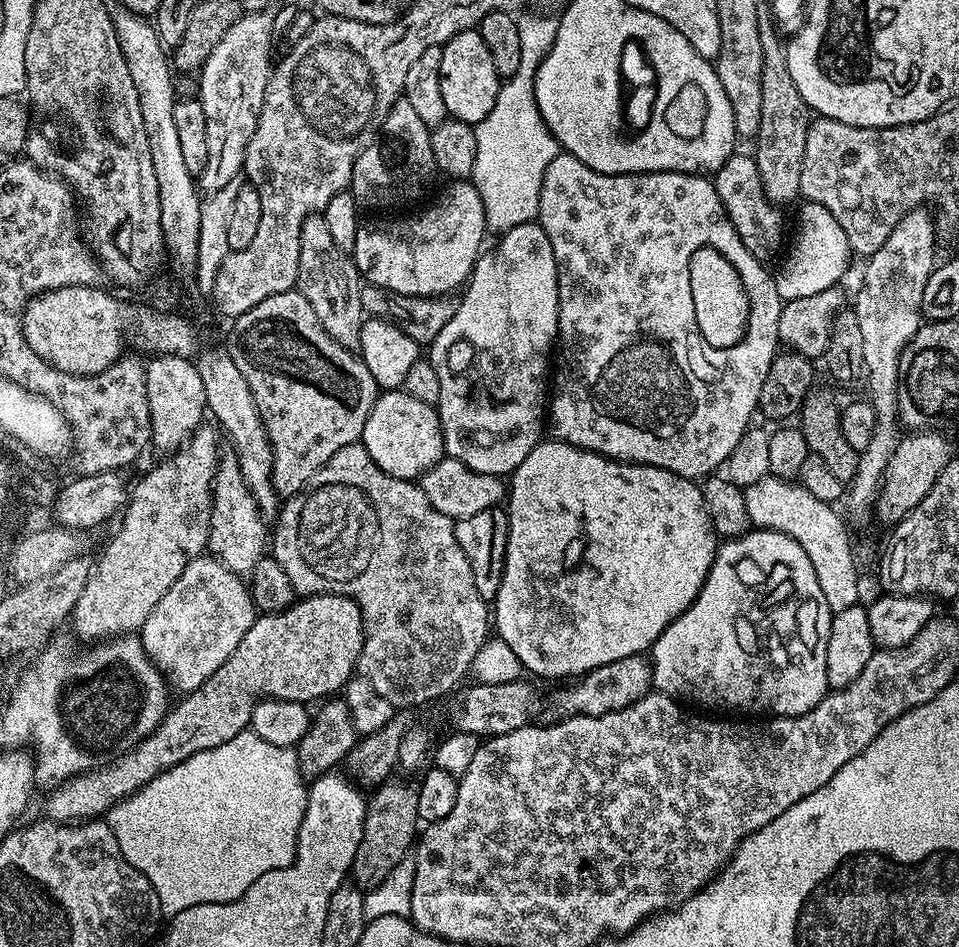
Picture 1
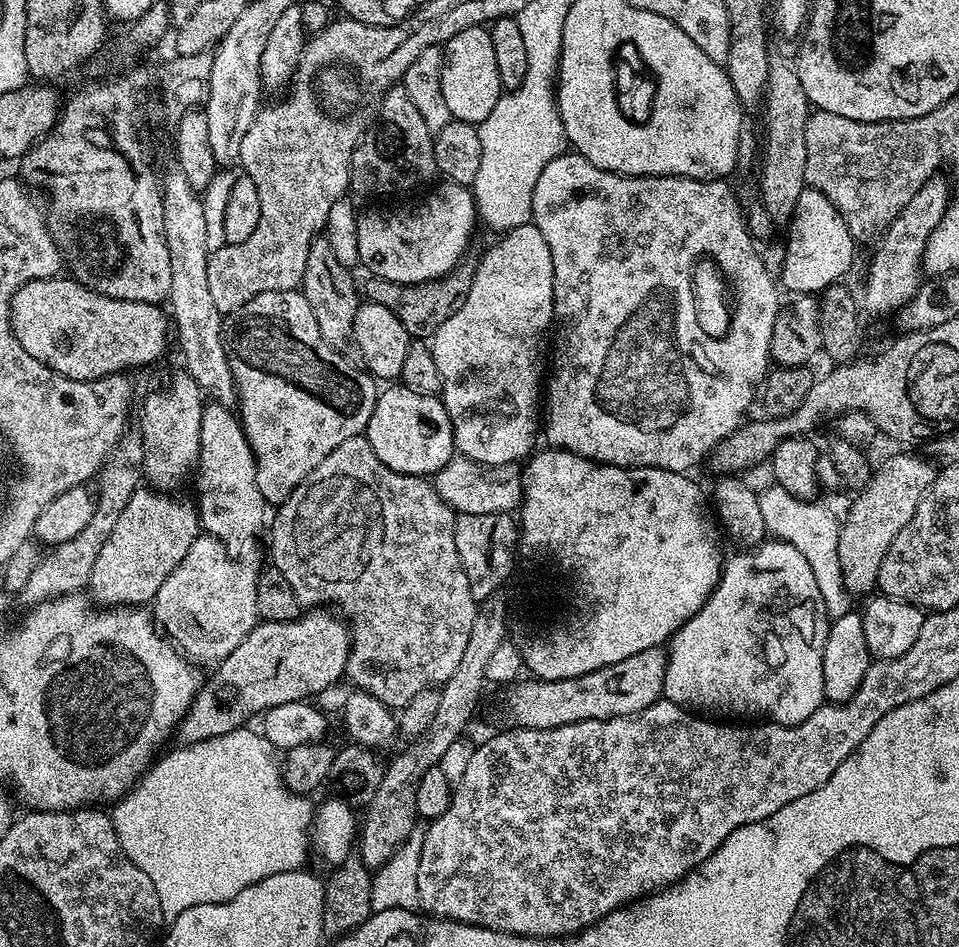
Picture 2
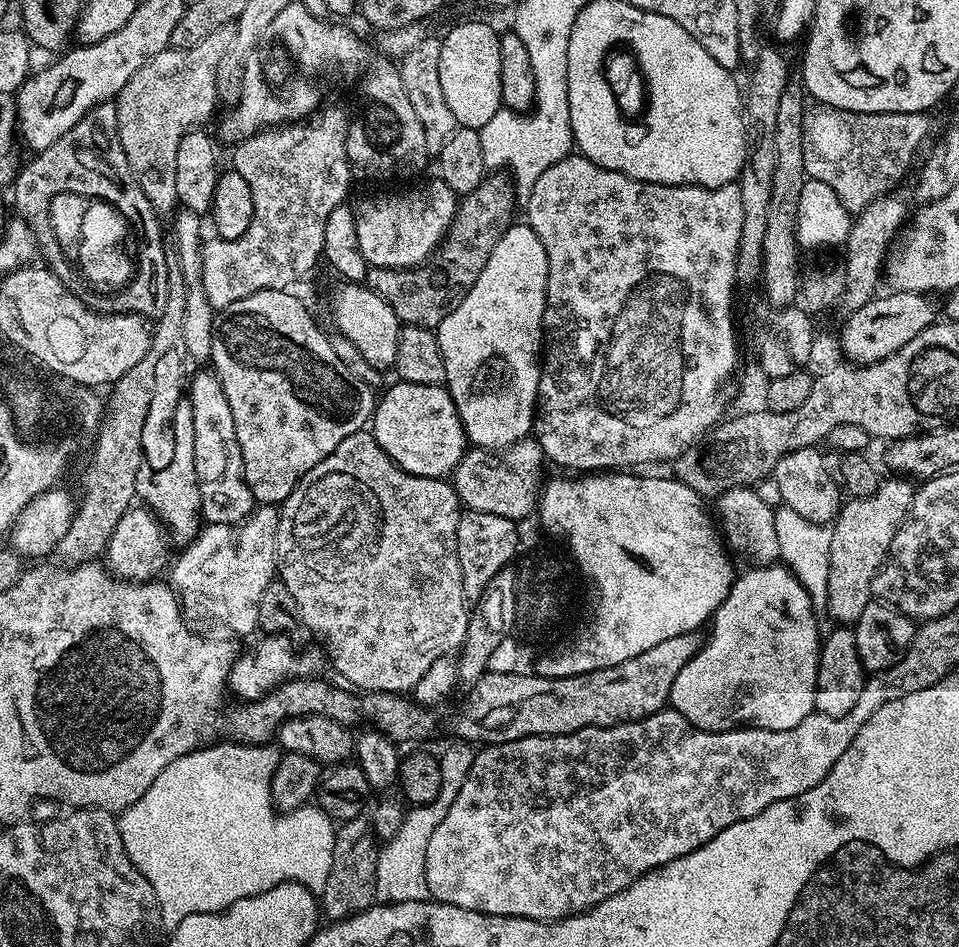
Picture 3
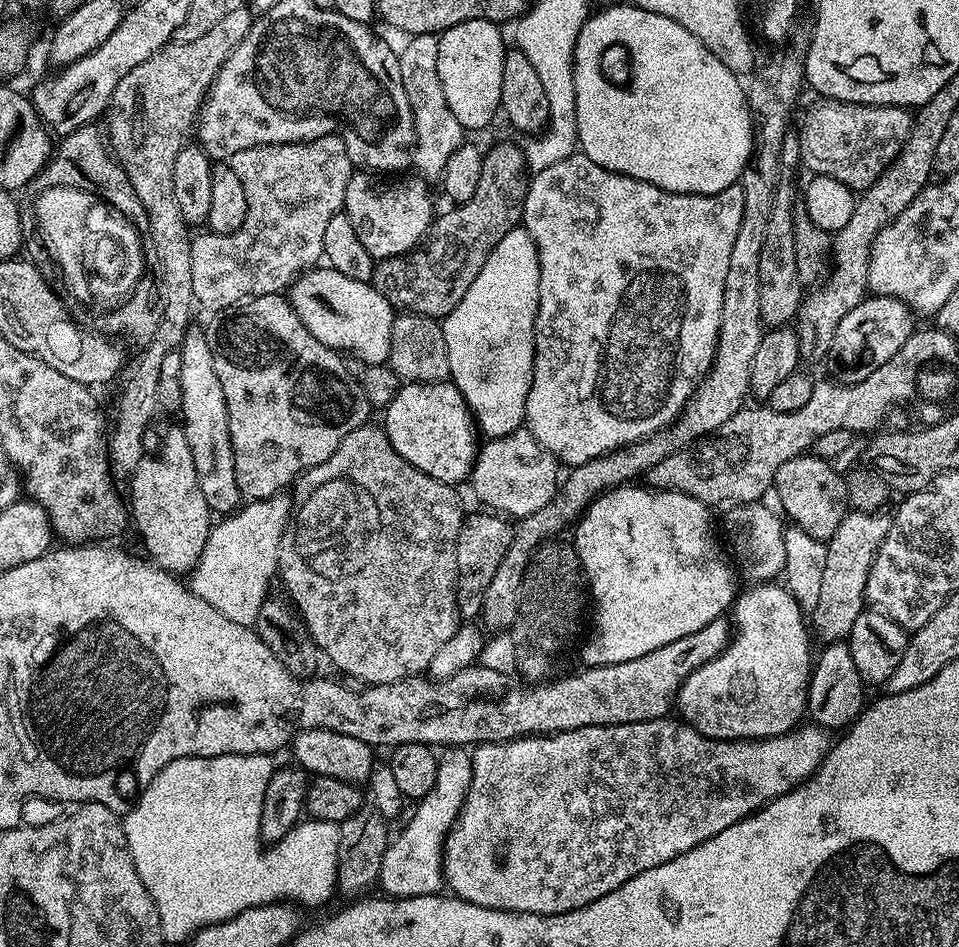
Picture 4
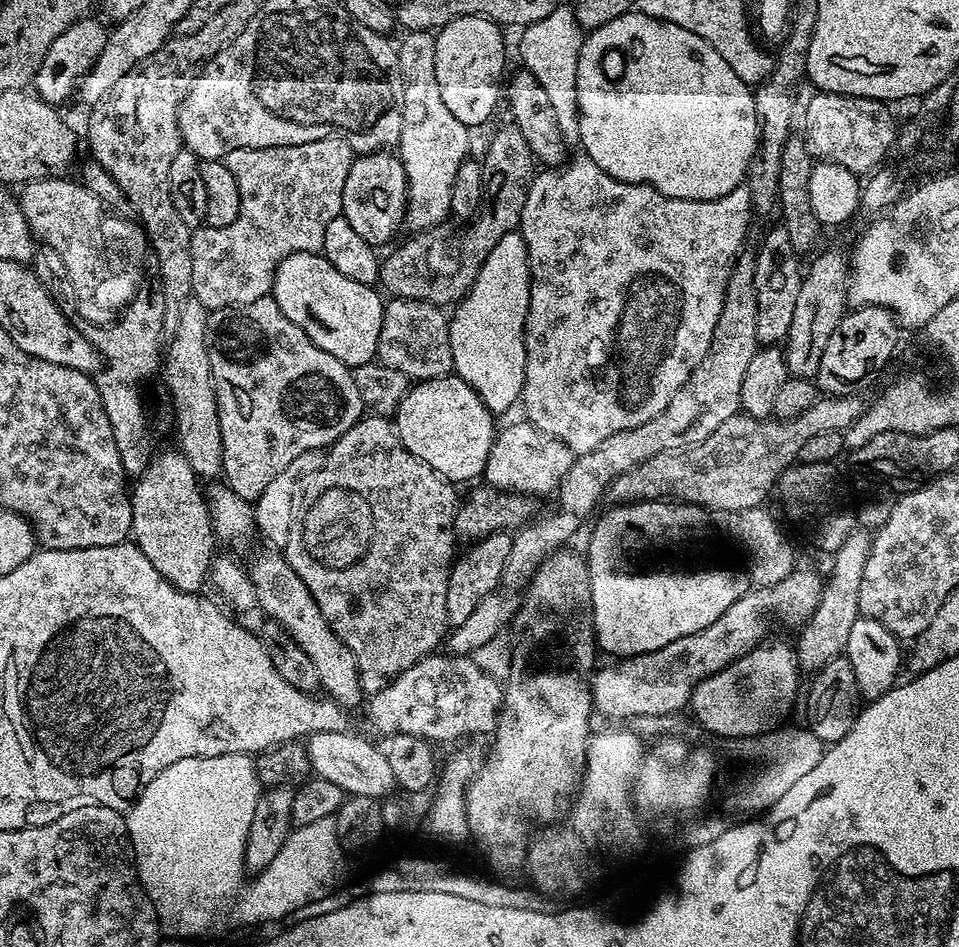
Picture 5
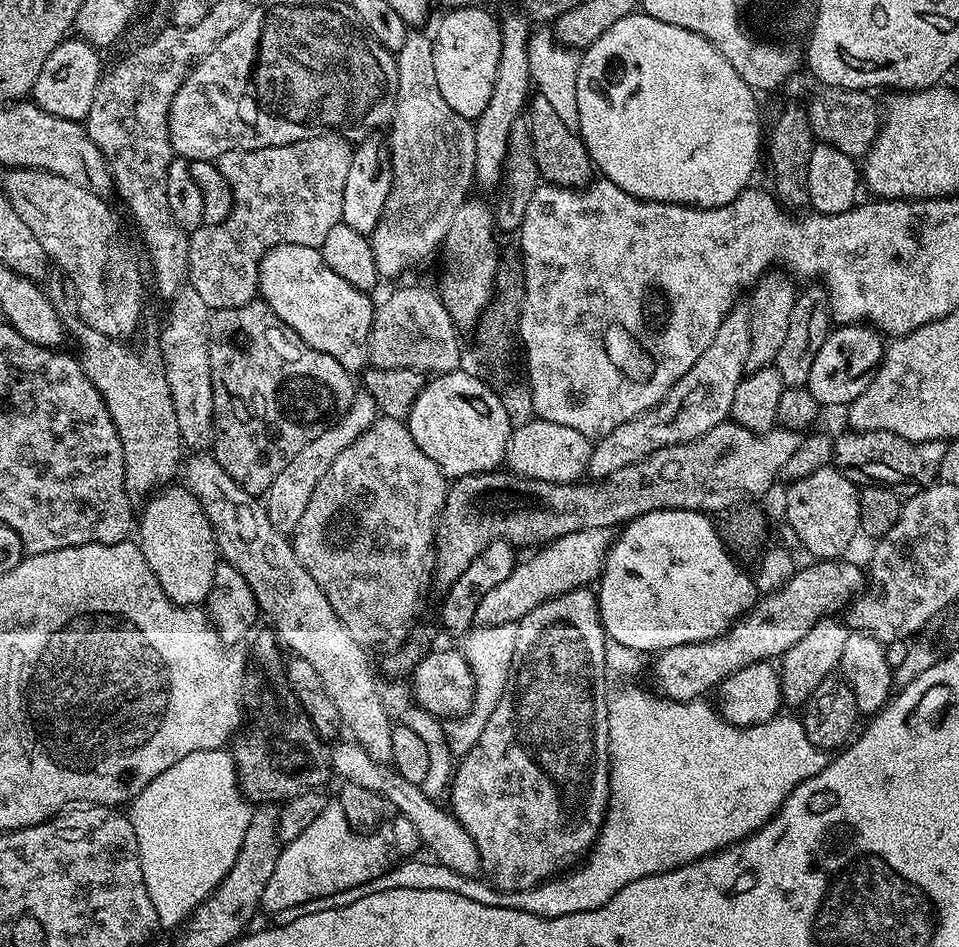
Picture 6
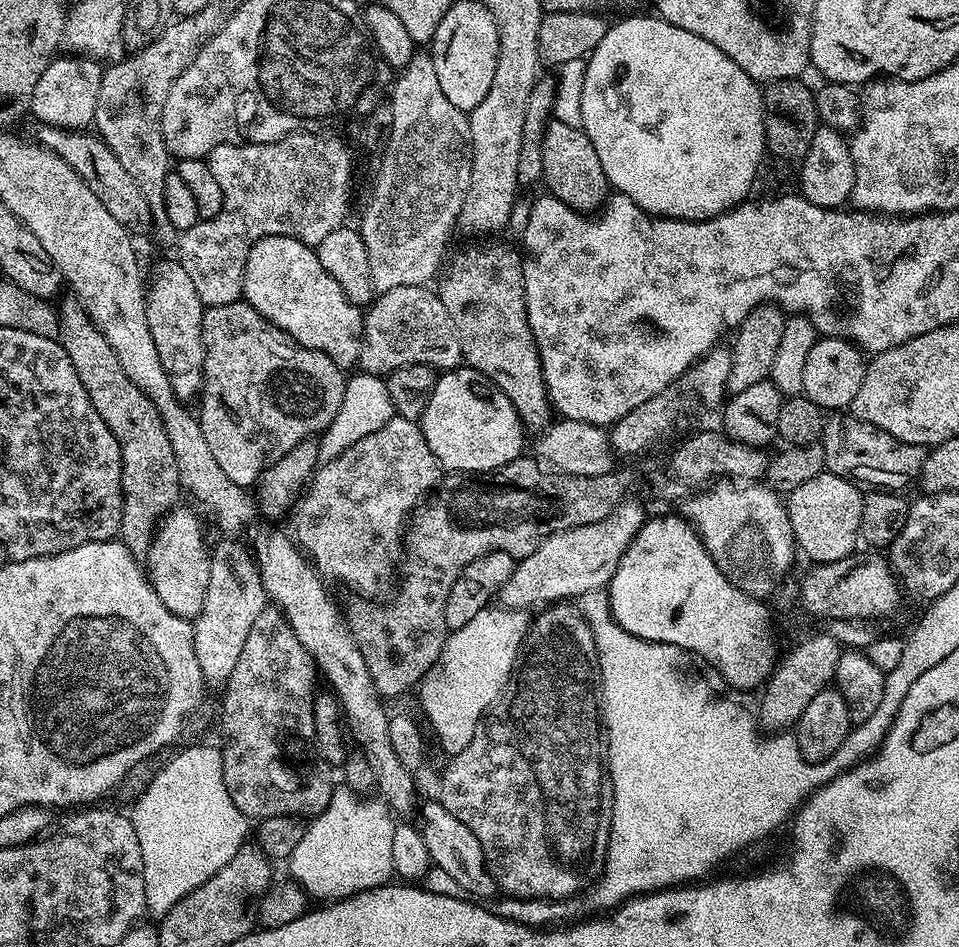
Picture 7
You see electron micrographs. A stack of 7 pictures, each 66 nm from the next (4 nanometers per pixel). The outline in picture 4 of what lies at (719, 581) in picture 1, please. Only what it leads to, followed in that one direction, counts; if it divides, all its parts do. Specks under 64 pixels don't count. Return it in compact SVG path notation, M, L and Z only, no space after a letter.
M760 582L749 592L741 591L737 595L730 620L734 631L726 650L722 650L718 658L706 662L706 666L694 670L690 678L682 682L674 701L679 719L711 740L765 740L771 736L784 736L803 721L800 719L805 719L808 706L814 648L812 652L813 641L806 613L783 583Z

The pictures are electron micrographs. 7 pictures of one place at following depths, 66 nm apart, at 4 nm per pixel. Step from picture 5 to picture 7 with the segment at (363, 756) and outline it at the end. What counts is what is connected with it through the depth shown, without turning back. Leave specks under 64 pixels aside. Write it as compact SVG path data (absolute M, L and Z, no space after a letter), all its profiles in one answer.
M428 798L424 801L418 808L418 829L426 844L426 850L429 851L431 863L446 870L446 874L450 874L450 878L454 878L454 882L458 882L458 886L462 886L462 890L466 890L469 897L480 902L493 899L498 892L496 880L488 869L478 838L474 838L474 830L470 830L470 826L463 822L458 822L458 818L454 818L454 814L450 814L450 810L446 810L446 806L439 799Z

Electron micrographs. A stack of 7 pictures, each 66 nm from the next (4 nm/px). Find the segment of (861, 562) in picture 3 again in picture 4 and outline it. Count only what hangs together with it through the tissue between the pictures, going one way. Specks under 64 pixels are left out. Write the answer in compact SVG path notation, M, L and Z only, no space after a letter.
M849 511L842 518L842 526L827 540L826 566L822 569L822 587L818 593L818 606L810 614L810 628L820 642L847 641L858 614L866 611L866 578L870 578L870 566L892 525L883 511Z

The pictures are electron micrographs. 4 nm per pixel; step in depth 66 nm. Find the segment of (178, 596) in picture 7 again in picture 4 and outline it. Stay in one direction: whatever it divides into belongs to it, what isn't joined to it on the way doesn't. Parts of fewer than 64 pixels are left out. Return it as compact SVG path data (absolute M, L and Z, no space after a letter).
M176 426L161 438L160 457L141 460L132 472L130 483L130 520L140 531L140 540L149 552L147 555L157 568L165 568L173 574L191 573L213 528L214 513L208 509L206 498L202 498L194 457L190 455L183 427Z

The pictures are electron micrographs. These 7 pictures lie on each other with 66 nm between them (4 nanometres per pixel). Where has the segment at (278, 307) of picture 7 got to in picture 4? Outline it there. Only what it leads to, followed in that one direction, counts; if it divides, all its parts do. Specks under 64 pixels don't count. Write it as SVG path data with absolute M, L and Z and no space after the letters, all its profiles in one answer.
M313 266L301 272L292 281L291 292L292 309L298 314L298 318L302 318L302 326L306 326L306 330L310 330L310 334L314 334L318 342L333 348L338 353L347 354L351 359L361 360L367 364L387 365L394 309L391 302L382 298L382 294L377 288L373 288L371 283L351 280L346 278L346 274L338 274L338 270L327 266Z

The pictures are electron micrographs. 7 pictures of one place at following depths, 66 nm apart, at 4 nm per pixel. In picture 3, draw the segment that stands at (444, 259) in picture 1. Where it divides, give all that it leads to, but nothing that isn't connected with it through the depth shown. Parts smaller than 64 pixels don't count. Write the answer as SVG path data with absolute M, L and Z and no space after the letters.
M439 178L425 188L380 192L355 205L358 246L369 268L417 268L432 259L456 216L458 197Z

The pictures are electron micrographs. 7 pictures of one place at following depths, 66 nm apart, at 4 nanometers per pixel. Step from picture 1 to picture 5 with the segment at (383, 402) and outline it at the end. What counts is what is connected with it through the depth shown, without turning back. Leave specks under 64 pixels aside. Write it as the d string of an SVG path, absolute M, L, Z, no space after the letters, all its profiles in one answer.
M455 374L413 383L402 398L394 417L402 446L422 458L438 474L453 482L483 477L488 455L496 440L494 414L463 378Z

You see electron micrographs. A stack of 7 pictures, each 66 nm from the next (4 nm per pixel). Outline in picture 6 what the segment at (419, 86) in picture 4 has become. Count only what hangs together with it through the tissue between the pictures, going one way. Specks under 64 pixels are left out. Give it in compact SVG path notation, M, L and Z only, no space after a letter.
M424 30L409 31L402 50L395 53L398 66L398 98L390 125L392 189L384 203L380 221L370 234L374 266L378 266L378 274L382 278L402 275L407 268L422 263L435 248L437 251L443 245L450 230L450 222L454 222L458 206L462 206L462 202L469 197L468 190L473 188L476 178L476 130L473 121L450 110L446 98L442 98L442 90L438 90L438 78L434 78L433 37L420 31Z

